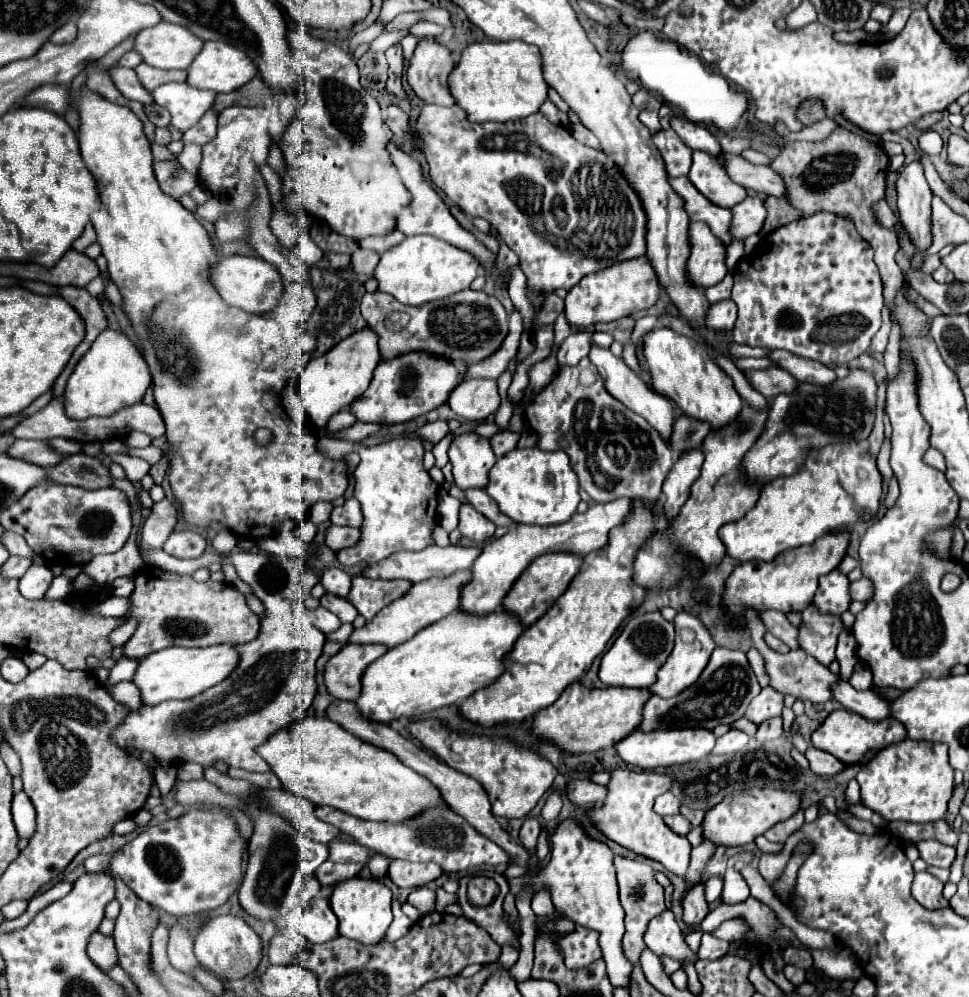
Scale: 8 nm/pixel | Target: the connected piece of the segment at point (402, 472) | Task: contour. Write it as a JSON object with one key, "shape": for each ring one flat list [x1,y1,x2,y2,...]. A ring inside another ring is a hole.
{"shape":[[393,438,377,446,361,448,361,462,355,470,355,498,361,504,365,522,357,546,341,550,341,564,371,564,399,550,423,550,433,544,431,528,437,524,439,486,423,468,423,442,419,438]]}

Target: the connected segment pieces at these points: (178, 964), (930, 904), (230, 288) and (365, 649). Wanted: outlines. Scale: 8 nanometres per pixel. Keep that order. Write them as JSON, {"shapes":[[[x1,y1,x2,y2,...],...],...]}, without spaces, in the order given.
{"shapes":[[[175,922,169,928,167,952,169,952,169,960,171,960,173,968,177,968,177,970,181,970,185,974,187,974,187,970,193,970,193,968,199,966,199,962,197,962,197,958,193,954,193,936,179,922]],[[917,872,913,886,911,886,911,896,929,910,937,910,937,908,947,908,949,902,941,896,943,890,943,882,937,880,935,876,931,876,929,872]],[[255,256,221,258,219,264,209,270,209,276,211,276,213,286,217,288,217,292,229,306,241,308,251,314,271,312,279,304,279,298,283,294,283,280,281,280,279,270,273,264,265,262,263,258,255,258]],[[345,644,325,666,325,686,339,700,357,700,361,676,367,666,383,656,389,646,379,644]]]}

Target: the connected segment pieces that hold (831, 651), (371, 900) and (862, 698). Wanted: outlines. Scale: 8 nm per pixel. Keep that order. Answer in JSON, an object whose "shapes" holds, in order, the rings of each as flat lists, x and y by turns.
{"shapes":[[[809,604,801,612,801,620,799,648,819,660,823,666,829,666,835,660,837,638,845,630,841,616,819,614,815,604]],[[349,878,335,886,331,896,331,908,339,918,339,934,361,944,377,944,387,934,389,924,393,922,391,914,391,890,381,880,363,880,363,878]],[[841,680,841,682,835,682,835,686,831,686,831,694,833,694,833,700,841,702,847,710,863,714,865,718,883,720,889,716,889,706,887,706,889,702,883,700,871,688,859,692,849,682]]]}

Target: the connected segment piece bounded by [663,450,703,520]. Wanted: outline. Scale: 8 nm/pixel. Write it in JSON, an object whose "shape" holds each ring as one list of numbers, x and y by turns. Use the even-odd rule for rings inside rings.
{"shape":[[691,450,685,452,675,460,675,466,671,468,665,484,663,484,663,512,665,518,675,518,679,514,681,506,689,498,691,484,699,478,701,474,701,464,703,464,703,452,701,450]]}

